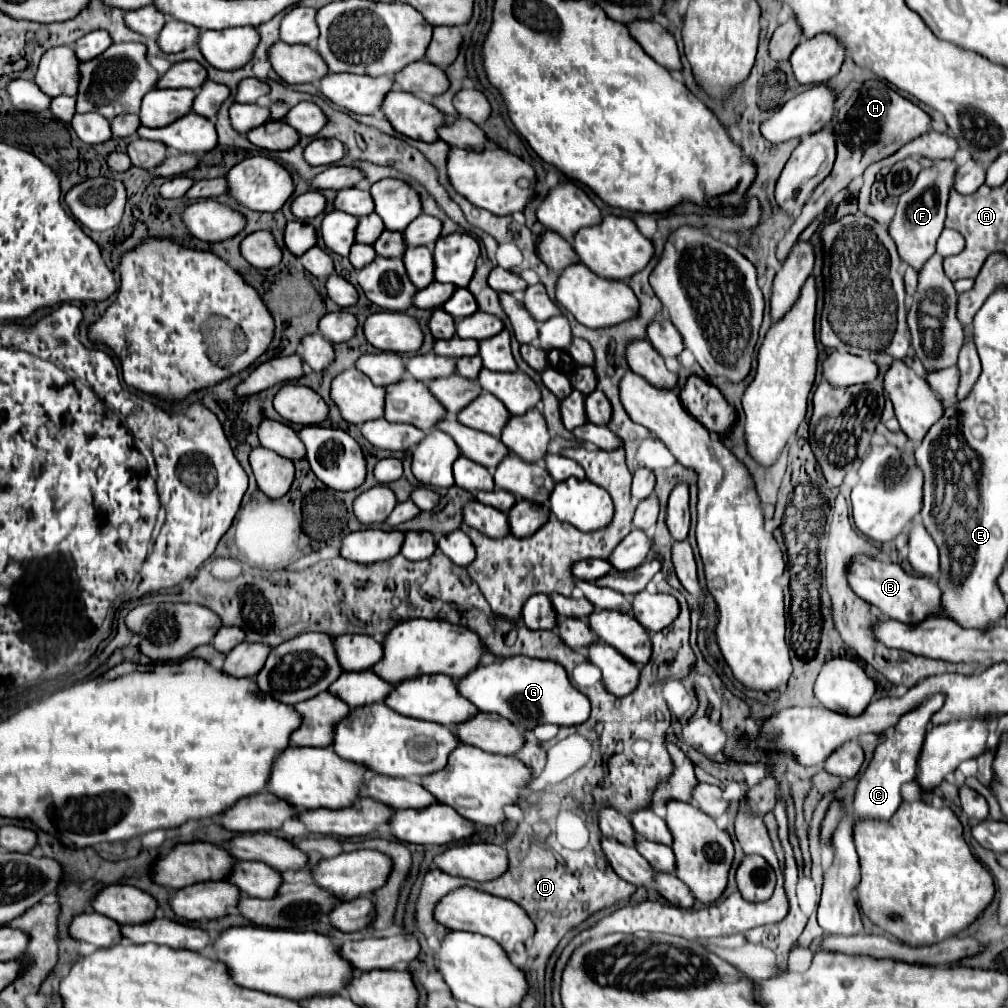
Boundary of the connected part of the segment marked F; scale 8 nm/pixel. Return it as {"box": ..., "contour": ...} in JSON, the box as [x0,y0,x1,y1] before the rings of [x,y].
{"box":[888,161,954,271],"contour":[[[936,161],[934,167],[922,169],[916,183],[900,195],[896,215],[888,227],[890,237],[894,239],[898,247],[900,259],[920,271],[924,267],[924,261],[936,253],[936,239],[940,237],[944,229],[944,217],[946,217],[946,203],[948,203],[948,189],[954,183],[954,161]]]}

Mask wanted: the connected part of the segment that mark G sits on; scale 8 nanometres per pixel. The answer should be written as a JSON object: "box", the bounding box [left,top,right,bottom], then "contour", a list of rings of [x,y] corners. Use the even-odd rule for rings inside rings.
{"box":[458,657,590,731],"contour":[[[504,657],[500,663],[492,661],[486,665],[478,665],[472,673],[462,677],[458,681],[460,693],[470,699],[480,711],[486,713],[498,713],[518,725],[522,731],[532,731],[536,725],[552,723],[558,727],[570,727],[570,725],[582,725],[590,717],[590,701],[584,693],[580,693],[568,679],[566,669],[556,661],[544,661],[544,659],[532,659],[532,657]]]}

